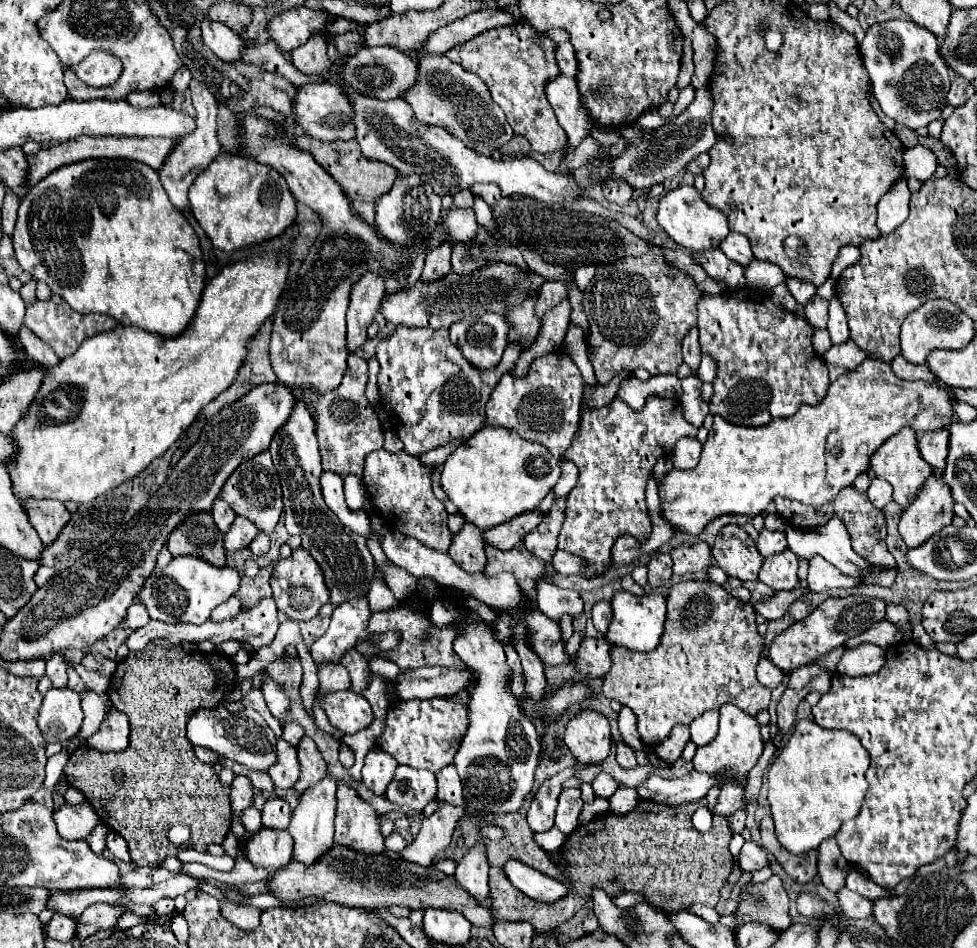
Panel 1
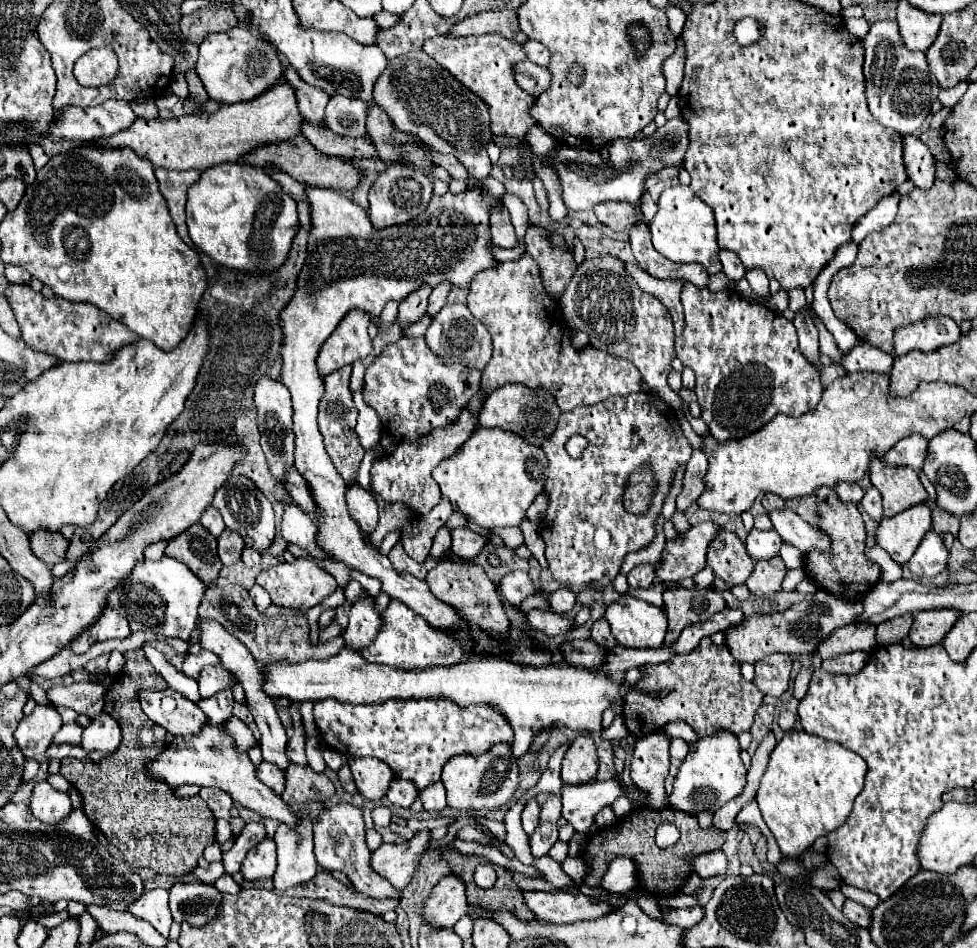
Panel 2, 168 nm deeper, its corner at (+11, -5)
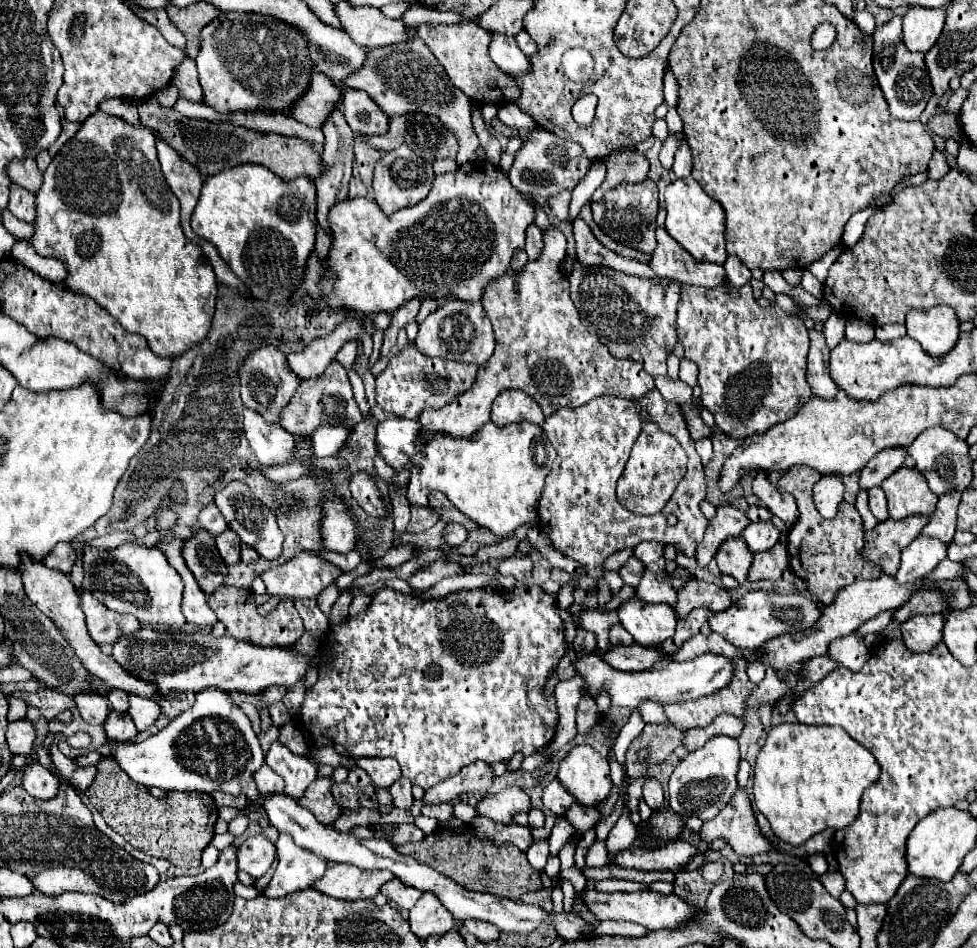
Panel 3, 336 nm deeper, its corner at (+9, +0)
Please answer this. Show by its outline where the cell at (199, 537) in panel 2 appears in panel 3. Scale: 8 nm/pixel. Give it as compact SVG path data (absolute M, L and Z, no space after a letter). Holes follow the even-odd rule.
M198 528L196 534L190 540L186 540L182 556L190 572L198 580L202 592L212 594L224 584L228 568L224 562L220 562L220 554L216 550L212 534Z

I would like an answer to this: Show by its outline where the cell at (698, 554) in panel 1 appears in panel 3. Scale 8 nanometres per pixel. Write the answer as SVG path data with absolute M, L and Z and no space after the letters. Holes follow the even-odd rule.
M728 502L720 504L716 510L716 516L708 522L704 540L698 544L696 560L700 562L700 566L708 566L710 560L714 558L718 546L732 536L740 536L748 524L750 524L750 520L742 510L734 508ZM702 556L704 556L704 564L702 564Z

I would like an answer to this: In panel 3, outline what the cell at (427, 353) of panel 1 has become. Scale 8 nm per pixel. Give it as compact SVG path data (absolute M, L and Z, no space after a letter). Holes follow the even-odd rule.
M410 342L402 352L390 358L386 370L376 376L376 402L386 414L418 420L426 408L442 408L464 394L476 380L478 366L450 362L442 358L426 358Z

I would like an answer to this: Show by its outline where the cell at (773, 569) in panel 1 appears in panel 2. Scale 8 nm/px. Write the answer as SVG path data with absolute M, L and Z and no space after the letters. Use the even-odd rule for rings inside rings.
M780 557L756 561L754 571L748 577L746 585L756 597L772 597L780 591L784 575L786 575L786 565Z

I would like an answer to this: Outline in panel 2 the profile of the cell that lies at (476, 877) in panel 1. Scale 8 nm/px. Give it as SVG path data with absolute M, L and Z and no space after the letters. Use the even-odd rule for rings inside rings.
M452 873L442 877L424 905L424 921L432 927L454 927L454 923L466 913L468 899L464 881Z

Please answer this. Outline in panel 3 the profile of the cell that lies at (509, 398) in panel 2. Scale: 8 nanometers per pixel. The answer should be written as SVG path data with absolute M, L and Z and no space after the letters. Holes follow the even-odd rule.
M522 390L500 392L492 404L492 422L496 426L506 426L524 420L538 426L544 424L544 414L538 402Z

